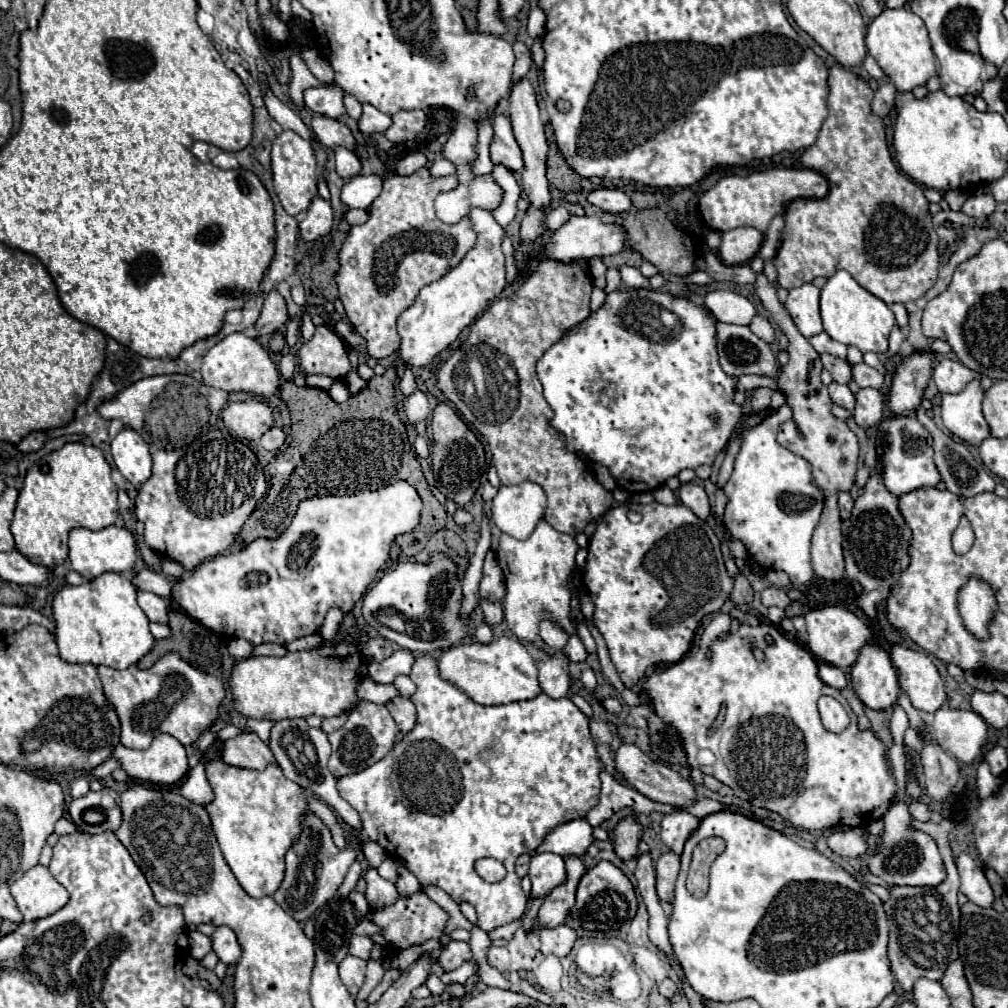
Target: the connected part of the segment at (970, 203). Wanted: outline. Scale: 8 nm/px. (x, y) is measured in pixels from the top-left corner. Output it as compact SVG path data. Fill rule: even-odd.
M983 193L983 195L973 195L969 197L963 207L961 207L963 213L971 215L971 217L987 217L995 211L995 199L989 195L989 193Z

